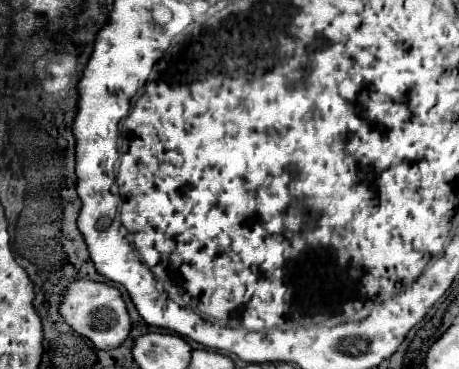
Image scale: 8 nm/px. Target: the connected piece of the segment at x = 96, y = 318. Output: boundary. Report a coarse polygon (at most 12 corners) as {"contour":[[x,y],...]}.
{"contour":[[76,279],[60,313],[98,349],[132,329],[122,293]]}

